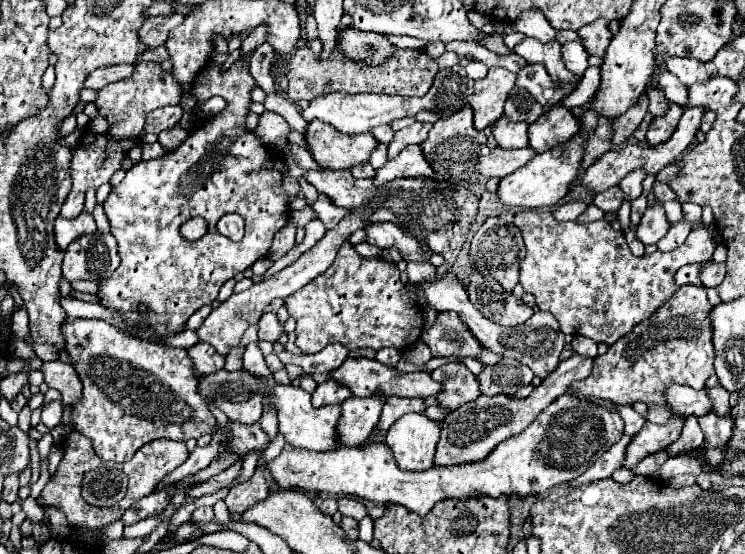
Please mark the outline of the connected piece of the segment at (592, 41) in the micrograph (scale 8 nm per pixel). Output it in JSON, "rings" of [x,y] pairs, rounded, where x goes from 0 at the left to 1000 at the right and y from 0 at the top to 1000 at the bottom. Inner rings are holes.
{"rings":[[[803,34],[787,49],[779,49],[773,60],[781,67],[781,81],[787,85],[787,92],[792,99],[800,99],[805,106],[811,103],[811,92],[819,78],[819,67],[821,67],[821,60],[816,52],[816,38]]]}

